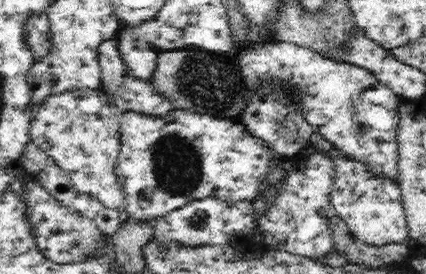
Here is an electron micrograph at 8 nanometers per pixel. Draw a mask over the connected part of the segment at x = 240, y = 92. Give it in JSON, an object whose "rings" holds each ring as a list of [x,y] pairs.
{"rings":[[[186,48],[159,53],[154,74],[148,80],[156,93],[166,97],[176,109],[240,122],[252,92],[244,84],[236,58],[200,48]]]}

